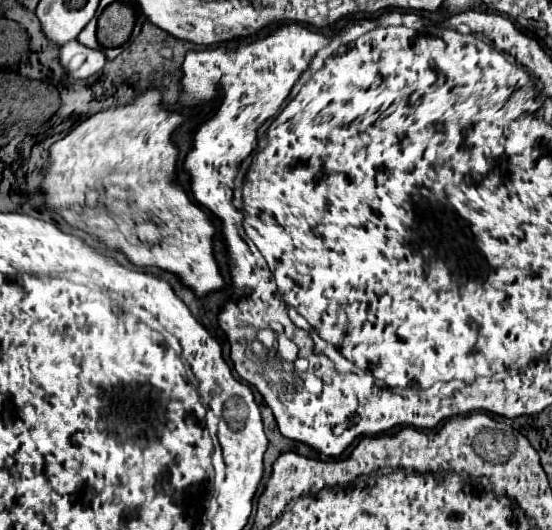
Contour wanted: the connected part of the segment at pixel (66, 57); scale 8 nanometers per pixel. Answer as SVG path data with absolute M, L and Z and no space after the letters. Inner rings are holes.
M72 40L66 46L62 46L58 58L68 76L76 80L90 78L92 74L100 72L106 64L106 56L102 50L90 50L82 46L78 40Z

